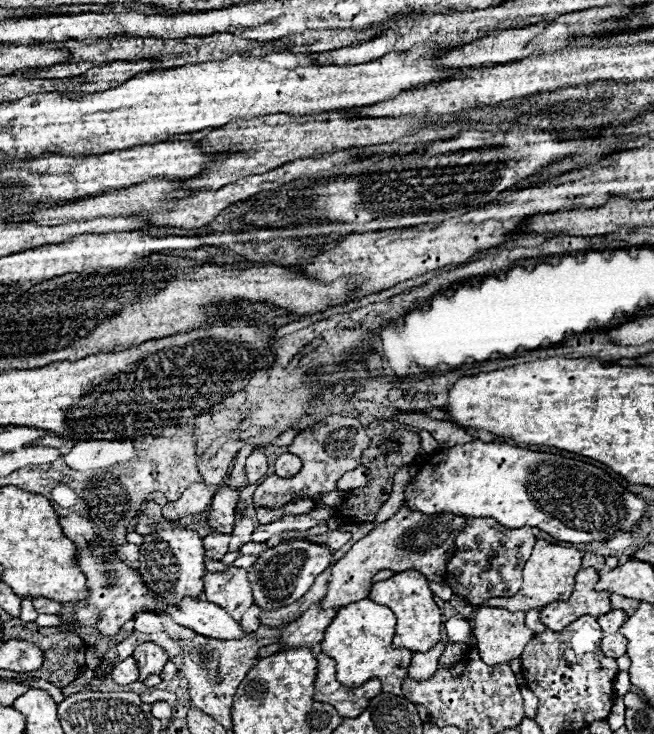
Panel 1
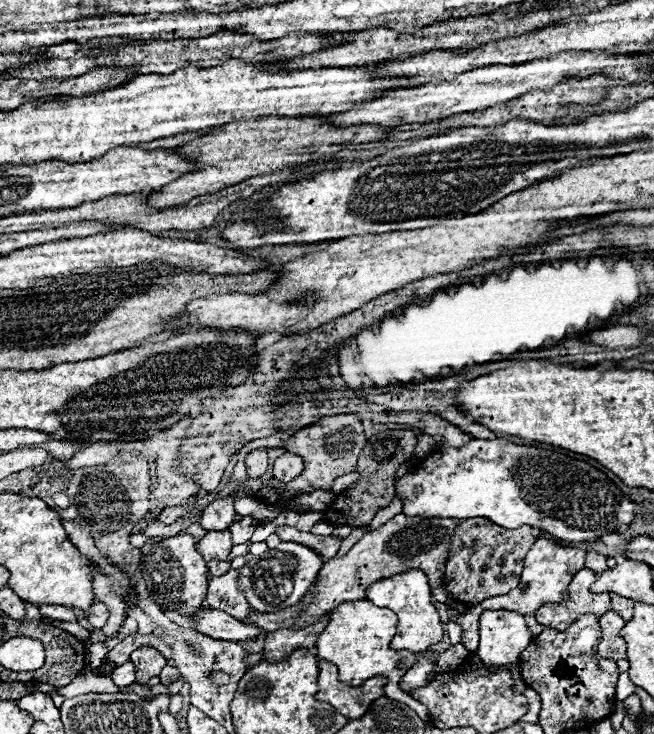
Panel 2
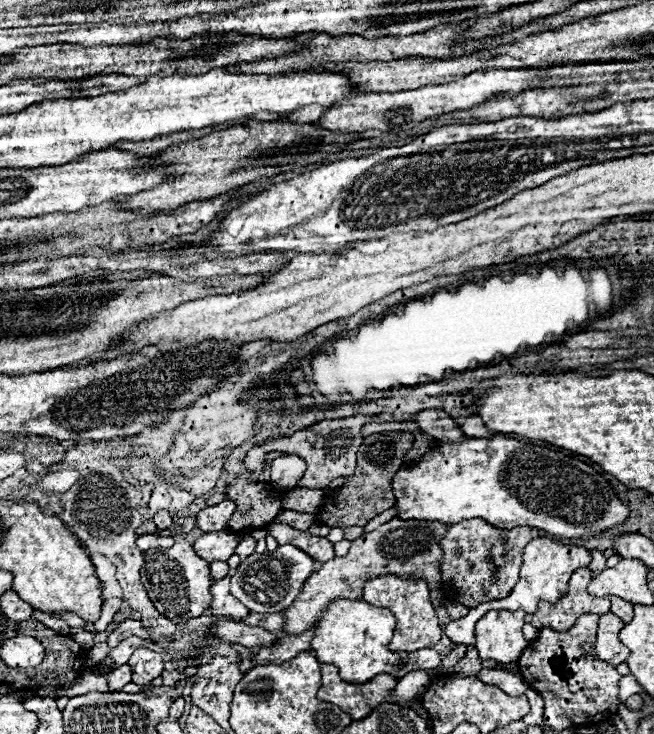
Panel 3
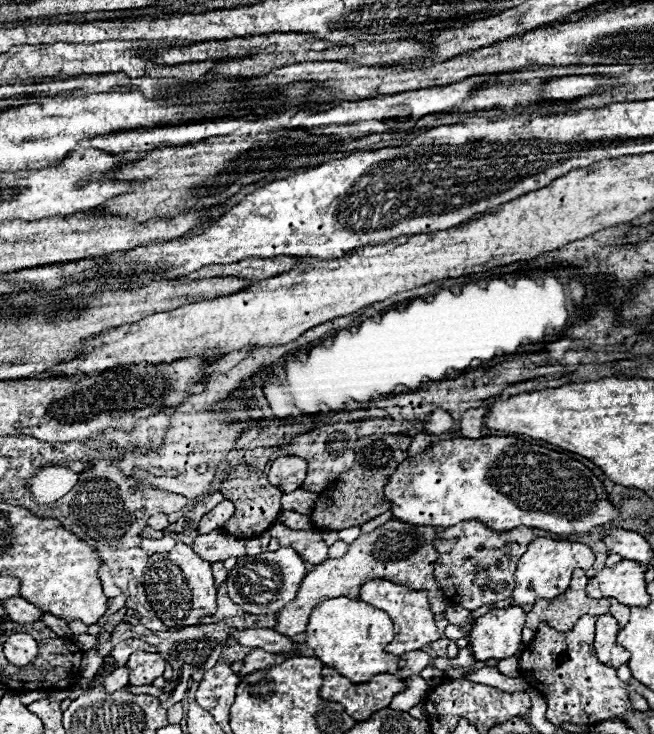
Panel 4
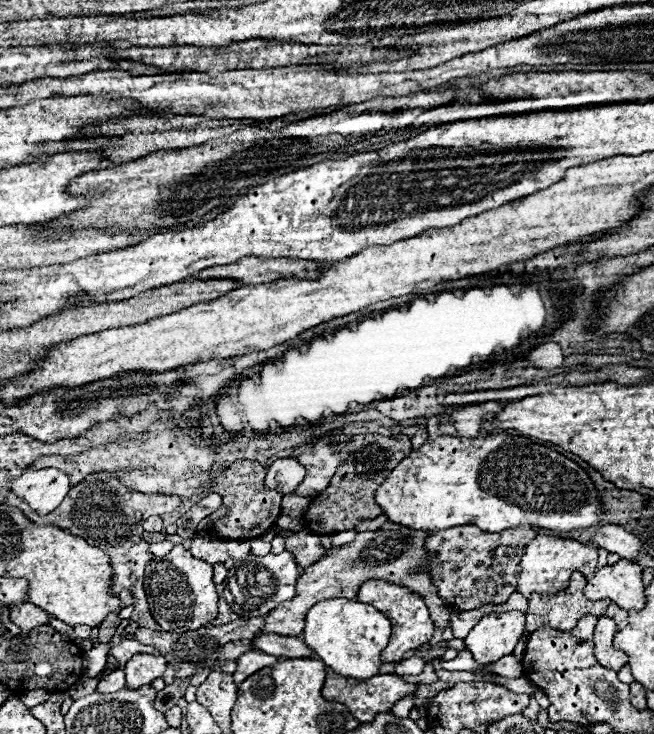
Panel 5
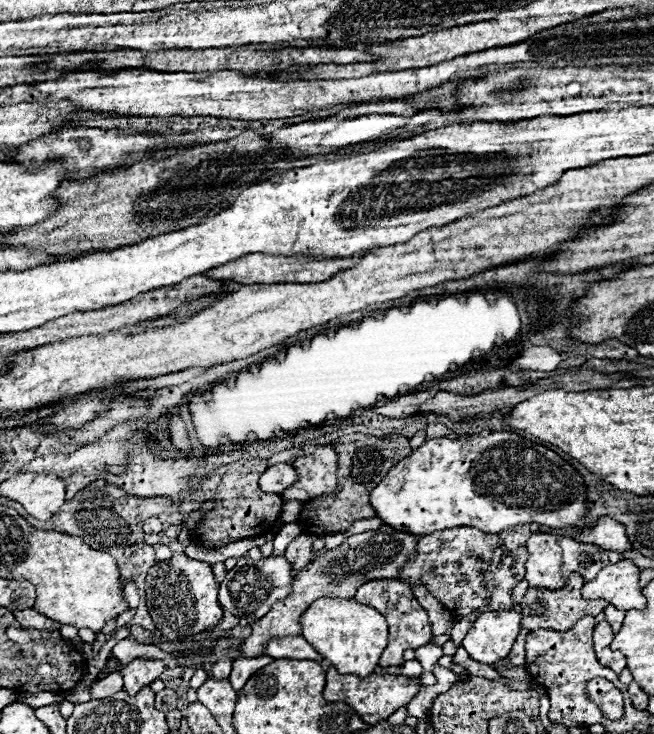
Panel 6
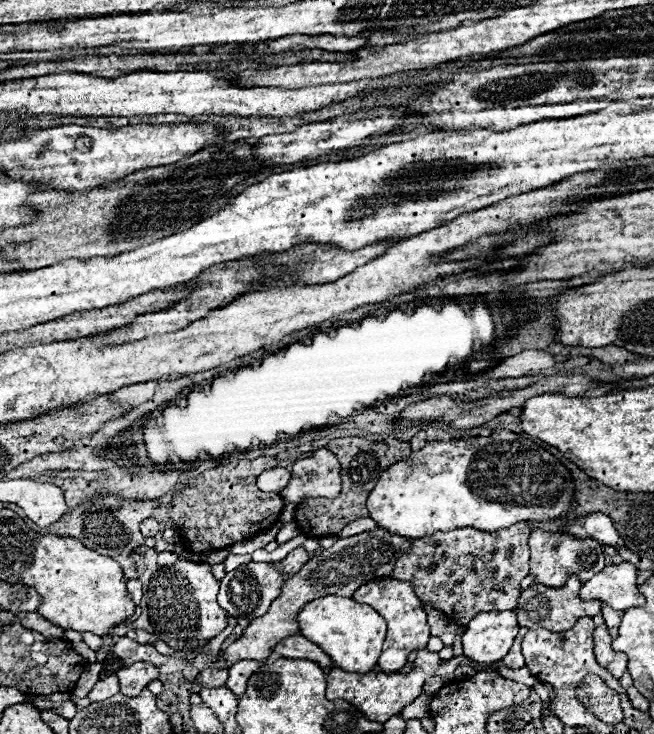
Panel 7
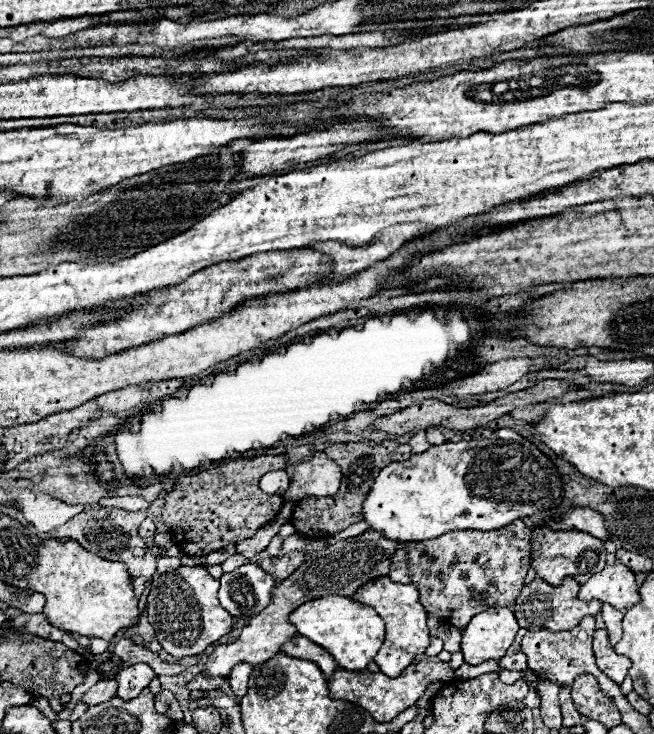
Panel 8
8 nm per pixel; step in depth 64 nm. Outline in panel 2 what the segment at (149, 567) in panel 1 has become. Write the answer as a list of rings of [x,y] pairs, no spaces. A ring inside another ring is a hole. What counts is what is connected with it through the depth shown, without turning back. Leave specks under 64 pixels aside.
[[[178,534],[172,538],[150,538],[142,548],[142,582],[150,598],[162,612],[176,612],[180,616],[192,616],[206,600],[208,566],[196,550],[196,538]]]

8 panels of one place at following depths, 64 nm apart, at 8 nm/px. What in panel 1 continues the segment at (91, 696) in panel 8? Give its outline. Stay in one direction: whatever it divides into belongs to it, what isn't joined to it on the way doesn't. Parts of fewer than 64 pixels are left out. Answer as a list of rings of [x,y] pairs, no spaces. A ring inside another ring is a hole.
[[[128,658],[128,660],[122,660],[114,670],[112,670],[112,680],[120,686],[126,686],[126,684],[132,684],[138,680],[138,666],[134,662],[134,658]]]

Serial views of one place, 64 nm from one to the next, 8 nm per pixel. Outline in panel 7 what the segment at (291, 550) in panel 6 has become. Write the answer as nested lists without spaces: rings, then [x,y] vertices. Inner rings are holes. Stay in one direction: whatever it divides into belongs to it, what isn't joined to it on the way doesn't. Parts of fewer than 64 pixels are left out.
[[[296,548],[284,560],[278,562],[278,568],[284,574],[296,574],[306,562],[308,562],[308,552],[304,548]]]

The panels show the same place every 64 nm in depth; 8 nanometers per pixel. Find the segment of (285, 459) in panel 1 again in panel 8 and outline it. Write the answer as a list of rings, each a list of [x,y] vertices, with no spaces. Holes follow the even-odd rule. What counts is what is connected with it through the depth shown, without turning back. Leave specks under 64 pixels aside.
[[[276,470],[276,472],[266,472],[262,478],[260,478],[260,488],[266,492],[266,494],[278,494],[278,496],[284,496],[284,492],[288,490],[288,474],[284,470]]]

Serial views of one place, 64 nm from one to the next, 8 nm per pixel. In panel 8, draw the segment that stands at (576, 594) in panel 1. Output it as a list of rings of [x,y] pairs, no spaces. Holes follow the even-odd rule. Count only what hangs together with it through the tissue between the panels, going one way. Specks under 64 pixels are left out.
[[[566,576],[564,582],[560,586],[550,586],[548,582],[544,582],[542,578],[534,578],[530,584],[526,584],[520,592],[520,596],[516,598],[516,604],[512,606],[512,612],[518,618],[520,628],[526,630],[572,630],[576,628],[576,624],[580,624],[580,620],[584,616],[596,616],[602,608],[600,600],[590,600],[590,602],[582,602],[576,598],[580,584],[572,578]]]

